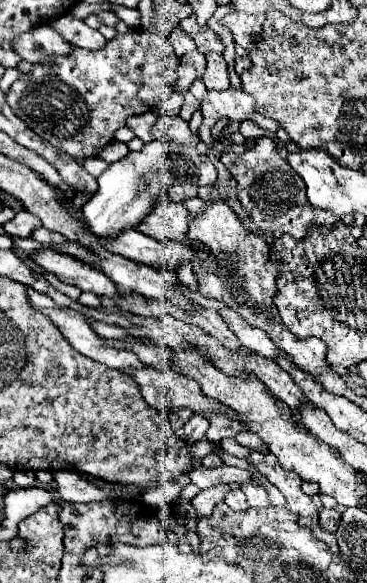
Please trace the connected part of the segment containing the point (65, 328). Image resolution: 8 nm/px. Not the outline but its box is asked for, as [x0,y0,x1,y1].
[26,288,144,370]

